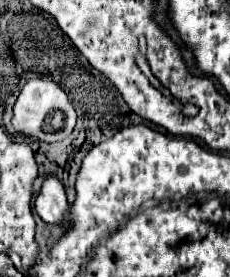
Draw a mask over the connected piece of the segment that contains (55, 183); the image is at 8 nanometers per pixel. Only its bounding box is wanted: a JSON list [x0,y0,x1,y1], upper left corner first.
[35,176,69,224]

